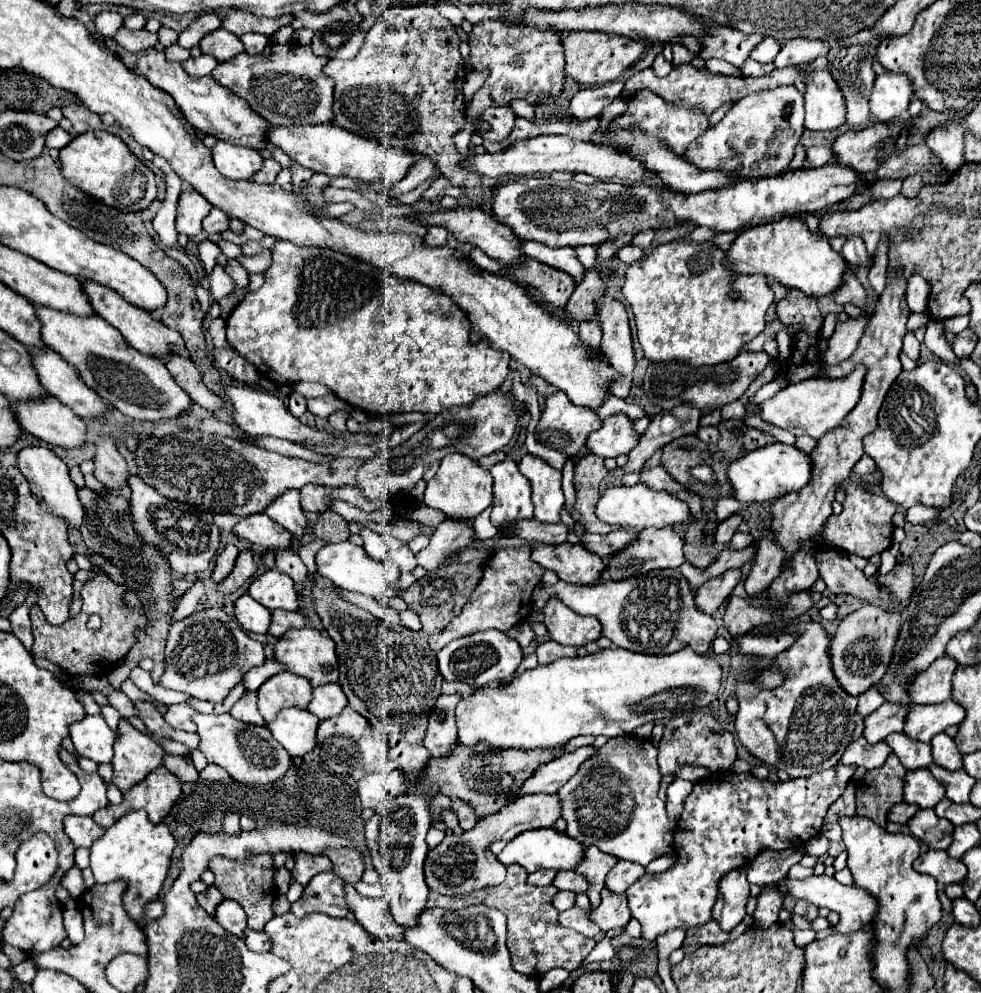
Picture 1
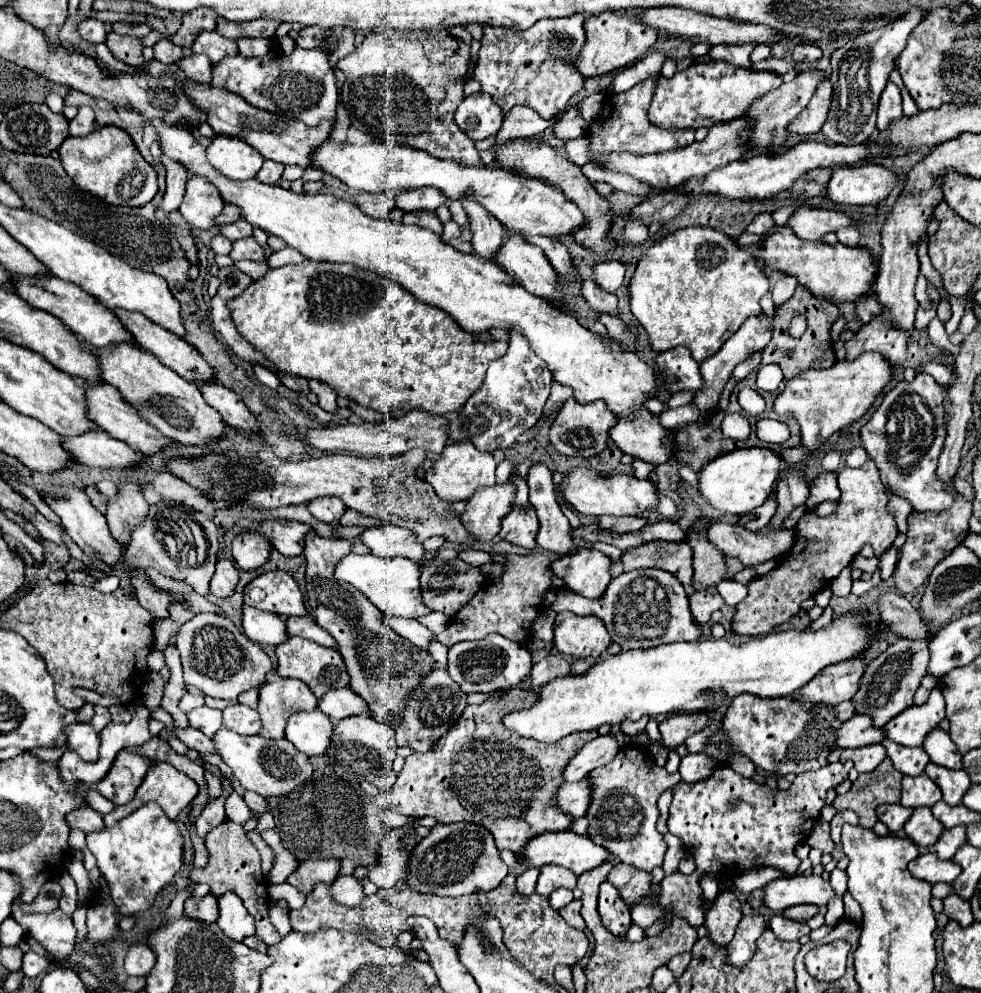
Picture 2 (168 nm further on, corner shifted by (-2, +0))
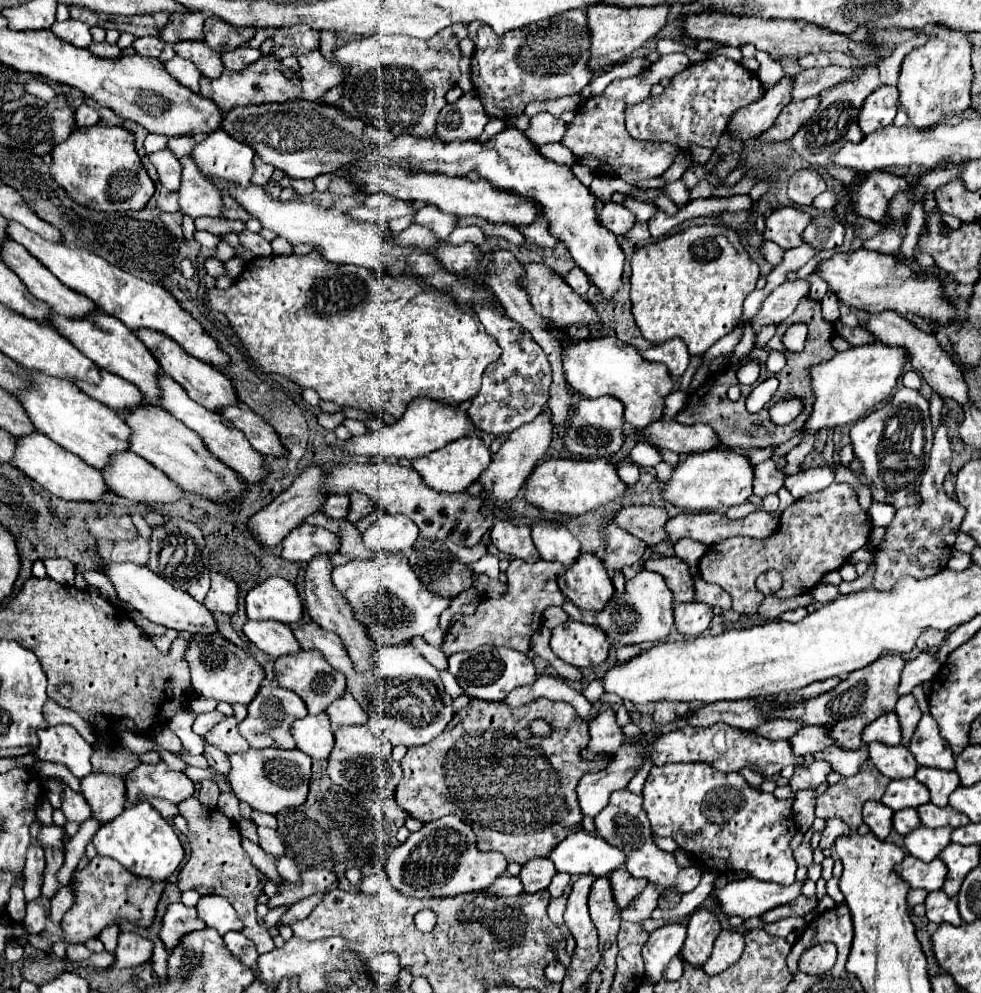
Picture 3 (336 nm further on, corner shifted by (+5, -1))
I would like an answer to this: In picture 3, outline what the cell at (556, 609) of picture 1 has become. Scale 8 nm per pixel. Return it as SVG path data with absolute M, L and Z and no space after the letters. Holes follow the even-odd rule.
M573 619L557 625L551 635L553 653L575 667L603 663L607 659L609 647L611 645L599 627Z

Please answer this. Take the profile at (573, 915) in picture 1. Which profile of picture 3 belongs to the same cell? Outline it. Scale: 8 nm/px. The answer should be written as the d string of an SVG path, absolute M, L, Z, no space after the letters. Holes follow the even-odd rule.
M567 897L551 899L551 903L549 903L549 919L551 919L555 925L563 925L565 905L567 905Z

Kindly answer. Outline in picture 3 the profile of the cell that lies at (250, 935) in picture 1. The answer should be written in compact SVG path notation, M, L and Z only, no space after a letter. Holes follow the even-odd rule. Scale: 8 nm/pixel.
M229 931L223 939L225 939L225 945L233 951L233 955L237 955L247 967L251 967L251 969L257 967L257 957L259 957L259 953L257 953L255 945L253 945L243 933Z

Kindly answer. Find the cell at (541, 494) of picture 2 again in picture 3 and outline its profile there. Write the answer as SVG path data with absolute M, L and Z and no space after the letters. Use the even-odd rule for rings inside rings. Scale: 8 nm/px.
M533 525L533 543L545 561L557 561L563 567L571 567L579 557L579 541L565 525Z

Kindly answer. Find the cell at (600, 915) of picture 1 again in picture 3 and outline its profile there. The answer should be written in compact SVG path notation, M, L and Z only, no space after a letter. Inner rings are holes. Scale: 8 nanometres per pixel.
M597 877L591 895L589 895L589 911L591 919L599 931L599 947L603 951L605 943L615 947L617 933L619 933L619 909L613 899L613 891L609 885L609 877Z

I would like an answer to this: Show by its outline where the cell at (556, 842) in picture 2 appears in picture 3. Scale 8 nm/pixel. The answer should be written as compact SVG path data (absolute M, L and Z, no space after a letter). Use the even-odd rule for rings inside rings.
M577 831L565 837L559 845L553 847L549 859L555 863L559 873L591 873L595 877L607 875L625 863L621 849L615 849L601 837L585 831Z

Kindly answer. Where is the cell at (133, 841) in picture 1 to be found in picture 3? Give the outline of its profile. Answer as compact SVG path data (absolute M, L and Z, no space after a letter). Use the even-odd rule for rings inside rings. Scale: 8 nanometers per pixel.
M147 801L131 805L113 821L103 823L93 835L91 843L97 849L99 857L111 857L133 875L149 877L153 881L165 881L181 865L185 855L173 825L163 819L159 811L155 811Z

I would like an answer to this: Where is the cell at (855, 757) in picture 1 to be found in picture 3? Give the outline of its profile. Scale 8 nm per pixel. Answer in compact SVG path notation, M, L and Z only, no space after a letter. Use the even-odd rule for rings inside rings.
M831 745L829 749L823 749L815 755L815 759L821 759L821 761L827 761L831 763L833 771L841 773L843 777L849 777L849 775L855 775L859 773L861 765L865 761L869 761L869 755L867 755L867 745L863 745L861 749L841 749L837 745Z

